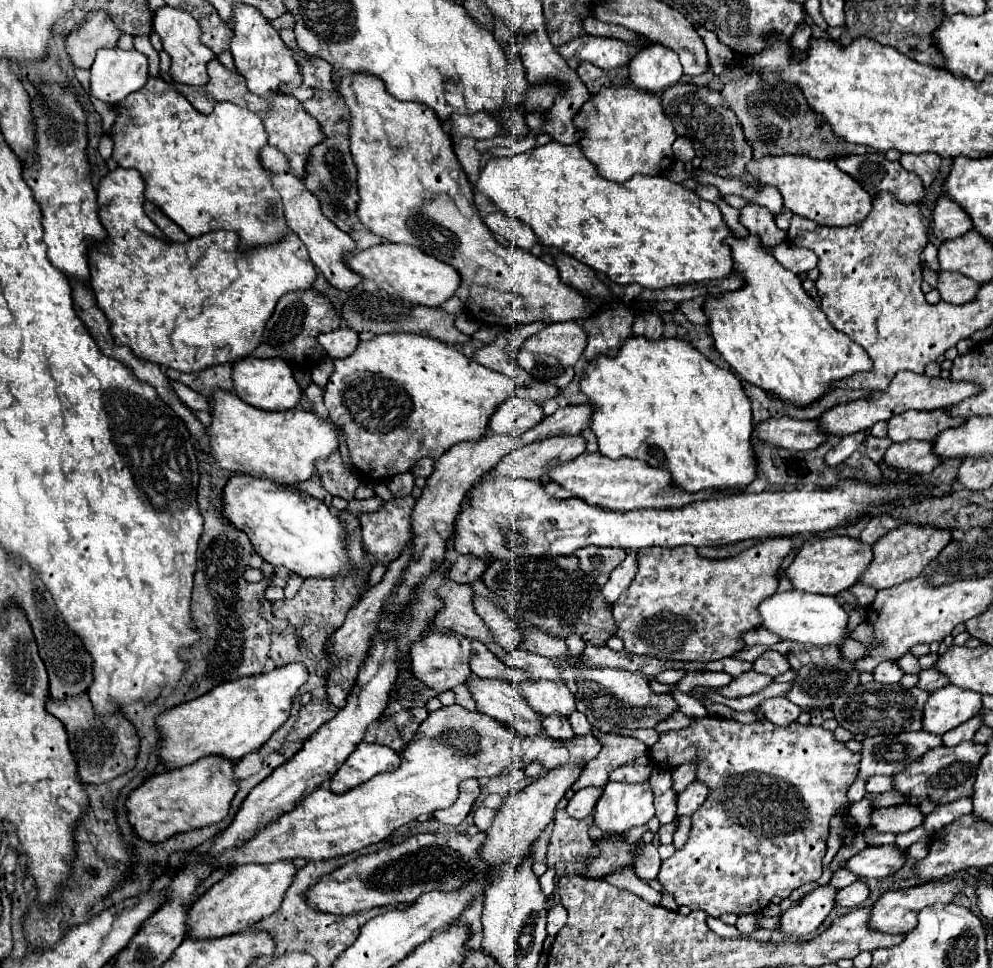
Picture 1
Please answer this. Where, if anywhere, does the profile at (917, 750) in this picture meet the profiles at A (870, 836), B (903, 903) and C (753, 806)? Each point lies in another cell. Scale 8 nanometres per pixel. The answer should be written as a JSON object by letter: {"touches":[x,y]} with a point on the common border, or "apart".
{"A":"apart","B":"apart","C":{"touches":[859,763]}}

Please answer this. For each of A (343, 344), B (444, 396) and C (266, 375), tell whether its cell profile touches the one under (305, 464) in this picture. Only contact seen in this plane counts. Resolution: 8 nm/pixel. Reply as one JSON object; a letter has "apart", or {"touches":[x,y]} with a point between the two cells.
{"A":"apart","B":{"touches":[338,427]},"C":{"touches":[259,408]}}

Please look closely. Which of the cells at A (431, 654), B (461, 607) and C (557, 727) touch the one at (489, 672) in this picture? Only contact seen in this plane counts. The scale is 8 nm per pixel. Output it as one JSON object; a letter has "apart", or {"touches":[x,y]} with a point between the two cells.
{"A":{"touches":[471,656]},"B":{"touches":[479,641]},"C":"apart"}

